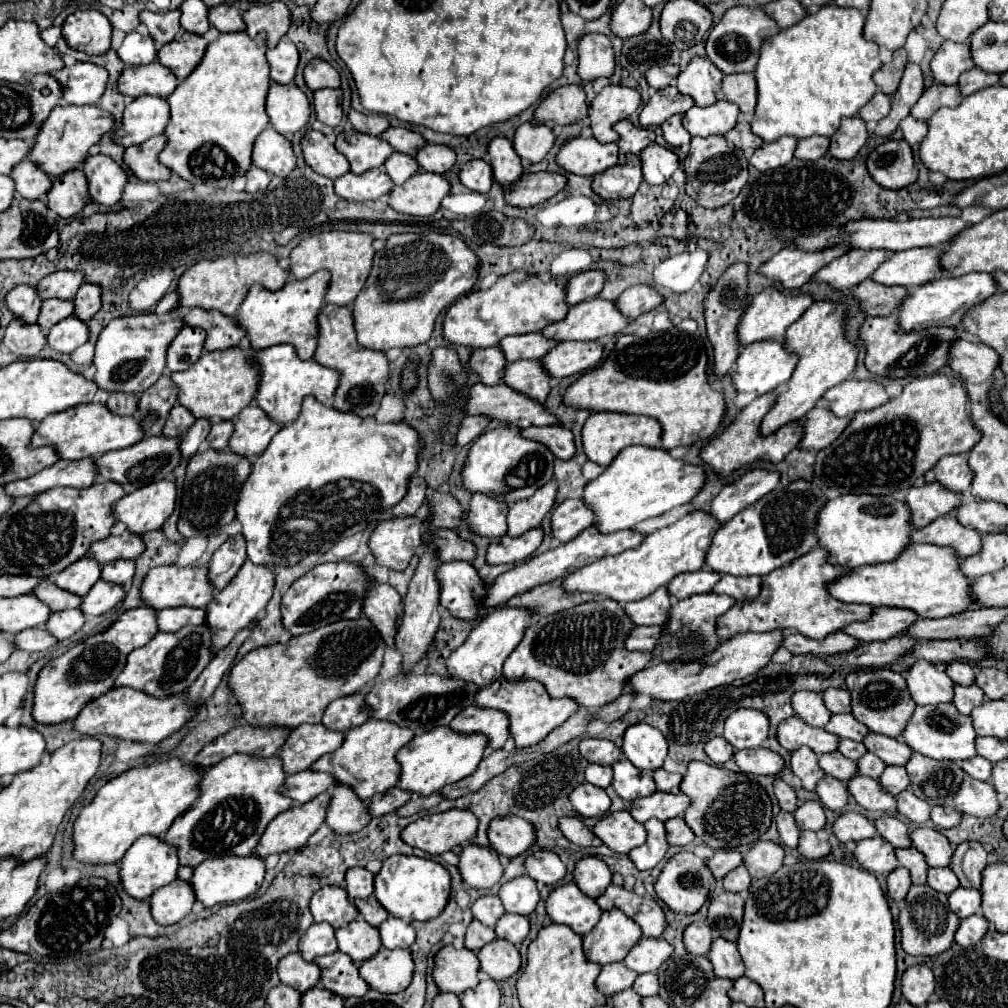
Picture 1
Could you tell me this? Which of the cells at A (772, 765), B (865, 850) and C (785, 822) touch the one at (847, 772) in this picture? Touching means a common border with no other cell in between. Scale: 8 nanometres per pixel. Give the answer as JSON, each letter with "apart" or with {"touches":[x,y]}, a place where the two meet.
{"A":"apart","B":"apart","C":"apart"}

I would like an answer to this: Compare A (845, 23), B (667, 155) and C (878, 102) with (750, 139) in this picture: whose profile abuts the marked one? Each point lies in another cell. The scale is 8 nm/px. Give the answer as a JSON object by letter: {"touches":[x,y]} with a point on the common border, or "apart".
{"A":{"touches":[755,133]},"B":"apart","C":"apart"}

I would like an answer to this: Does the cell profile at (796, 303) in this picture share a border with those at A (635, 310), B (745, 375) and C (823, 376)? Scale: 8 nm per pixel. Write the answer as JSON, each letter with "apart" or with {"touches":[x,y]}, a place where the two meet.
{"A":"apart","B":{"touches":[761,341]},"C":{"touches":[796,320]}}

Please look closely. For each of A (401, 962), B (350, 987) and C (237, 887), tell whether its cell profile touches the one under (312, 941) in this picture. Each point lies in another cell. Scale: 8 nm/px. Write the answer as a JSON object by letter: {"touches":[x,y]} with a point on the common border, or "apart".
{"A":"apart","B":{"touches":[325,954]},"C":"apart"}

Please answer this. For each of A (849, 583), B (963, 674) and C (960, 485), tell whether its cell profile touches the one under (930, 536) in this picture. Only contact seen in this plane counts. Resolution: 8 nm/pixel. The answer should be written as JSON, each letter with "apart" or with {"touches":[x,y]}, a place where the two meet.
{"A":{"touches":[938,545]},"B":"apart","C":"apart"}

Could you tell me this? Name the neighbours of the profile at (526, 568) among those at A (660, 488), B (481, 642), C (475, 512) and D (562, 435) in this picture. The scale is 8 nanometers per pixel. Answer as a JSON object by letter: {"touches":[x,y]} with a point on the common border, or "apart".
{"A":{"touches":[610,532]},"B":{"touches":[495,607]},"C":"apart","D":"apart"}

